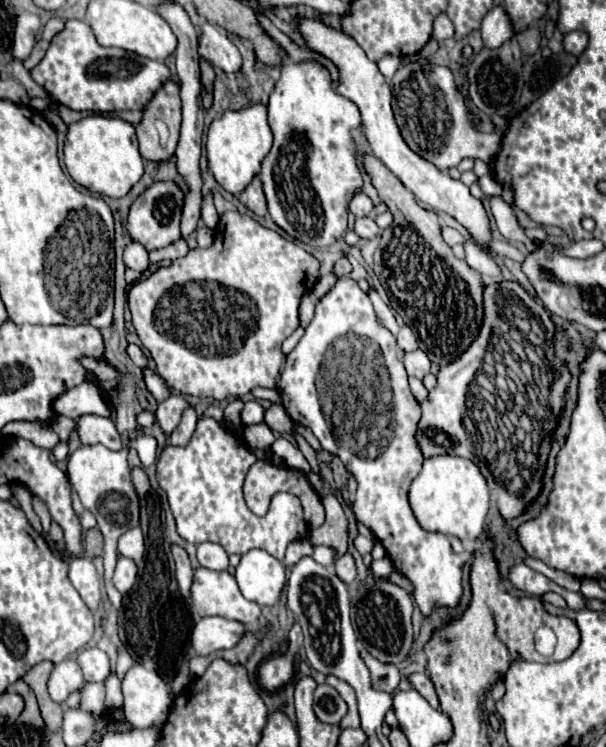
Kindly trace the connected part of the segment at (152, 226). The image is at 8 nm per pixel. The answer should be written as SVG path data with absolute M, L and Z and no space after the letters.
M164 180L164 182L154 182L148 186L130 206L126 230L132 236L134 242L140 242L148 252L164 248L172 242L176 242L180 234L180 216L182 216L182 206L184 206L184 190L174 182L174 180Z

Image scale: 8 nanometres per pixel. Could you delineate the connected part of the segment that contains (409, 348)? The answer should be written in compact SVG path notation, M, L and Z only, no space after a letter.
M402 326L402 328L400 328L396 340L398 340L398 348L404 350L404 352L414 352L414 350L418 350L418 340L416 340L414 332L412 332L408 326Z

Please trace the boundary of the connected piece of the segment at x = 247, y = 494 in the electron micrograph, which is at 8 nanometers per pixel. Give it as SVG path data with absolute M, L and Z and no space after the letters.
M258 460L248 476L246 476L246 482L244 482L244 500L246 500L247 506L256 515L264 515L267 513L270 500L276 492L290 492L294 496L298 496L302 500L302 506L304 506L304 520L310 524L310 528L318 528L322 526L324 522L324 506L322 506L322 500L318 496L318 492L310 486L308 478L304 472L300 470L294 470L294 468L286 468L286 466L274 466L270 462L262 462Z

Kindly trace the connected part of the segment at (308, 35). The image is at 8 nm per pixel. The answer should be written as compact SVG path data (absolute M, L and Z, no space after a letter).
M300 20L298 22L298 28L306 40L306 44L328 56L340 70L340 86L338 86L338 92L346 98L350 98L354 104L358 104L360 108L360 114L362 114L362 132L364 136L368 138L370 146L372 146L372 152L374 156L378 156L386 168L400 178L400 182L412 192L416 194L418 200L422 200L424 204L436 208L436 210L442 210L446 212L448 216L452 216L456 222L460 222L468 234L470 234L470 240L480 246L486 254L490 254L490 242L492 242L492 230L490 230L490 220L488 220L488 214L482 206L480 200L476 200L468 186L464 186L460 180L452 180L448 174L440 172L434 164L426 162L424 158L420 158L418 154L414 154L406 142L402 140L400 136L400 130L396 126L396 120L394 120L394 114L392 114L392 108L390 108L390 100L392 100L392 94L390 94L390 86L386 84L386 78L380 74L376 62L370 62L366 52L356 44L356 40L352 40L348 34L340 32L340 30L334 30L326 24L322 24L320 20Z

